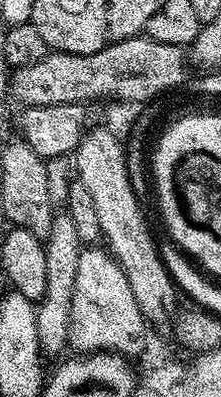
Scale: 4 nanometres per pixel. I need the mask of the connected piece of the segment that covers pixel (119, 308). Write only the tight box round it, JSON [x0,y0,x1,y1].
[79,248,148,359]

